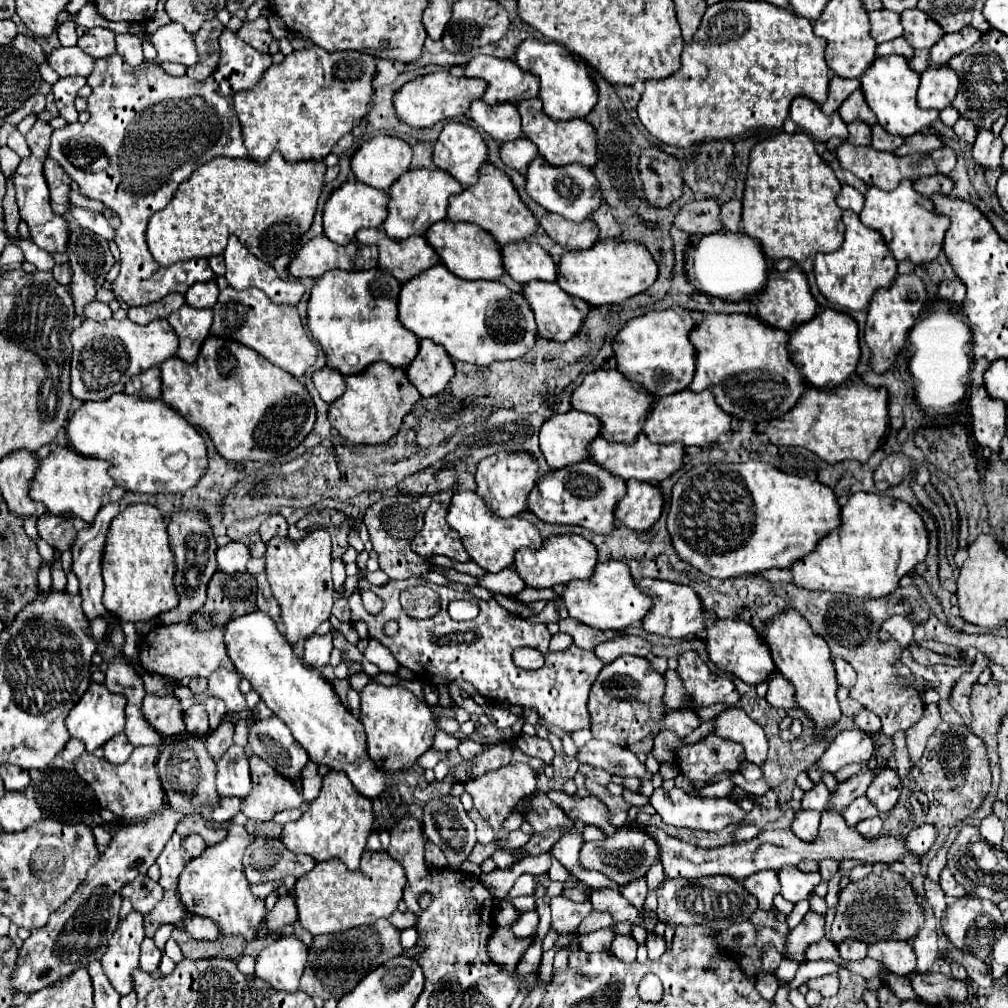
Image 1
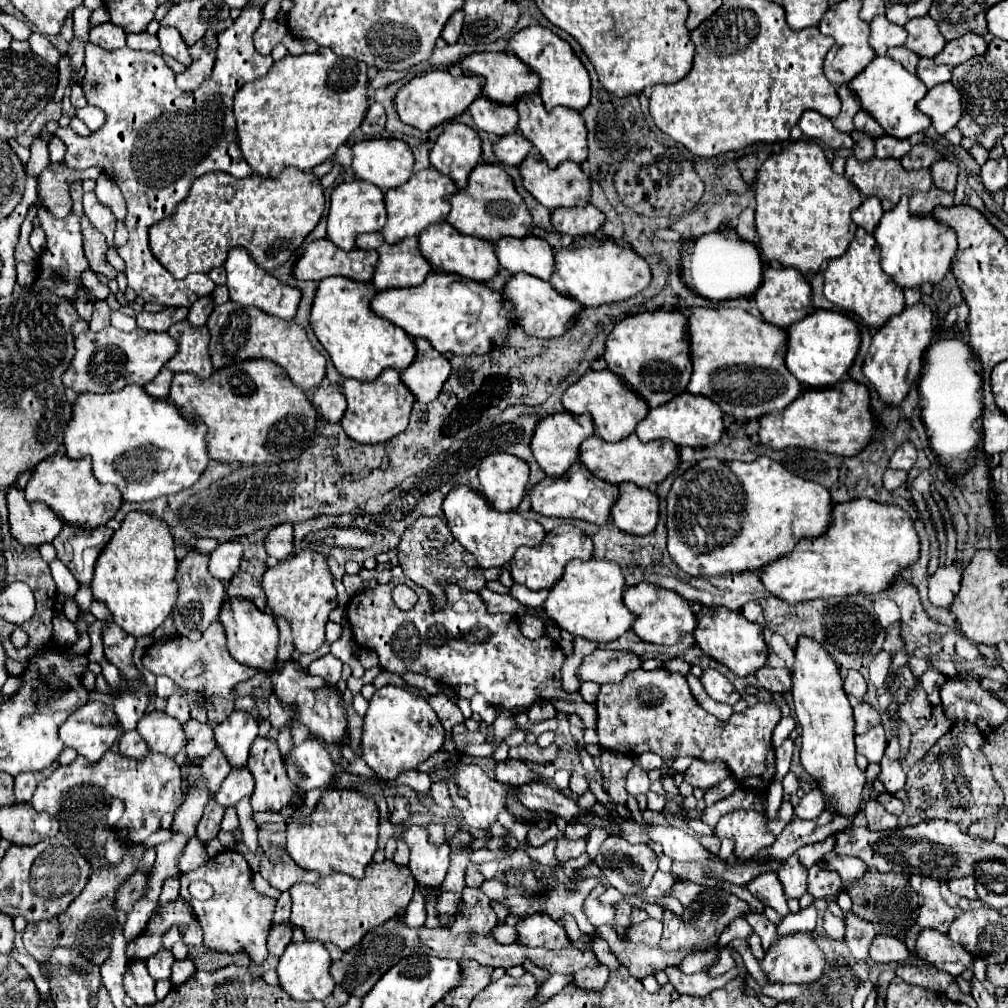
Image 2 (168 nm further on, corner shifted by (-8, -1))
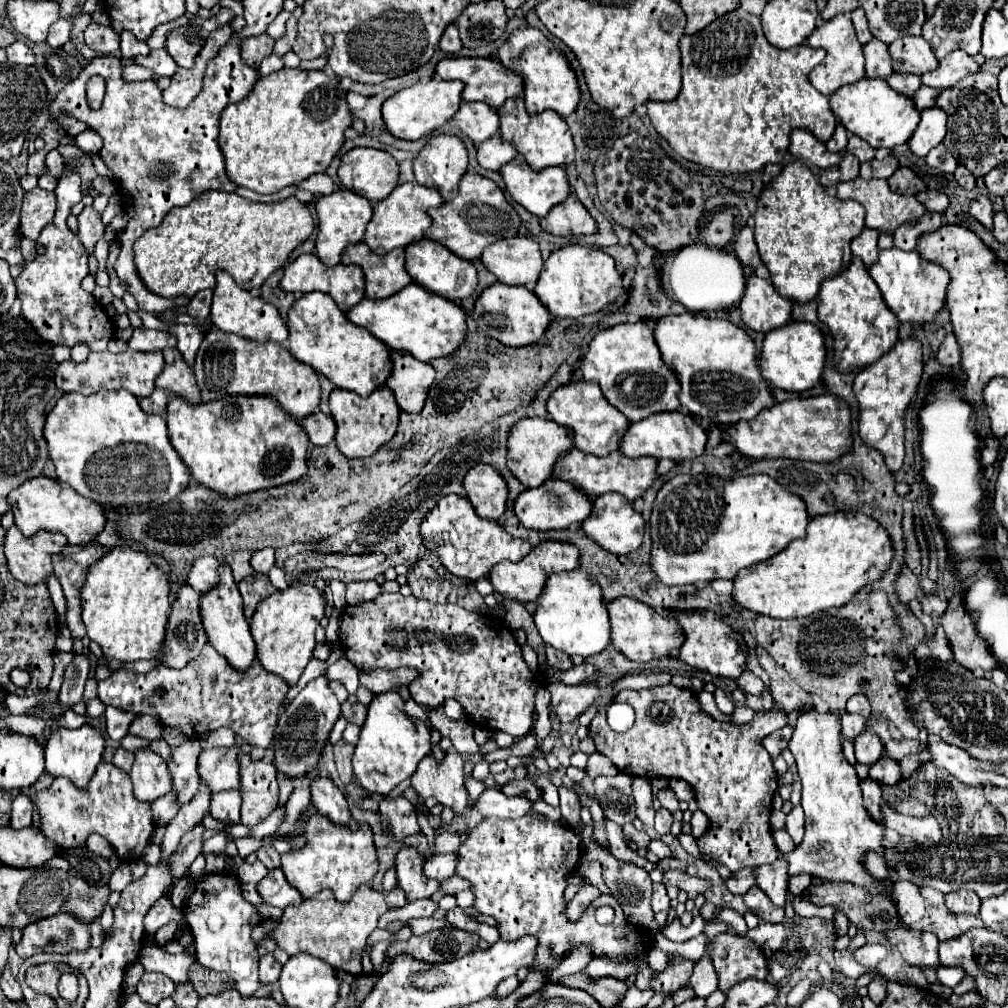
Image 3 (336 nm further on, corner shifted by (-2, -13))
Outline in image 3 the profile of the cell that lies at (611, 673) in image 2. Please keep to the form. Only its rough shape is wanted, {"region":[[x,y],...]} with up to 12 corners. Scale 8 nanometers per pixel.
{"region":[[550,682],[562,724],[576,720],[596,698],[596,682]]}

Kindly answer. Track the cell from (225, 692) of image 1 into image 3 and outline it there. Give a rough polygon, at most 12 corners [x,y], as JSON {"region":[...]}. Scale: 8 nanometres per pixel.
{"region":[[240,746],[202,750],[198,772],[212,792],[240,790]]}

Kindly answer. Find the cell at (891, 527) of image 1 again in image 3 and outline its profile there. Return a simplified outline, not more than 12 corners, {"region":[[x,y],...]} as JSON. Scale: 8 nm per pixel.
{"region":[[822,514],[738,572],[734,600],[772,618],[848,604],[890,568],[874,518]]}

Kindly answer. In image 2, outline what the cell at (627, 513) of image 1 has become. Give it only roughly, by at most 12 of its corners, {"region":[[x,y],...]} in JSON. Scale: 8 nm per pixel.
{"region":[[624,482],[610,510],[626,534],[650,534],[658,496]]}

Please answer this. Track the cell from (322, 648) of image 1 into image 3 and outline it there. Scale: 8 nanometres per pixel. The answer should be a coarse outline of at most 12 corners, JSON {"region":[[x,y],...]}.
{"region":[[322,674],[280,714],[276,770],[318,768],[340,714]]}

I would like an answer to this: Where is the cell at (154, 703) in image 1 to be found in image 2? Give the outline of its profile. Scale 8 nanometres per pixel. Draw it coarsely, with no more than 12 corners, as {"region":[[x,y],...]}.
{"region":[[166,712],[138,722],[150,752],[174,758],[184,748],[182,724]]}

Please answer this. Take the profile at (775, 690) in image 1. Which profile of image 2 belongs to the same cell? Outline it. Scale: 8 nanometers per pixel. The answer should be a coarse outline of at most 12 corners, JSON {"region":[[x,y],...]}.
{"region":[[762,666],[758,684],[770,692],[786,692],[792,686],[786,668]]}

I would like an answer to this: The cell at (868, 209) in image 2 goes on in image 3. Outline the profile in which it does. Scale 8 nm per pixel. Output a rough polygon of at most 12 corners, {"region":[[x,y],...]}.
{"region":[[868,226],[854,238],[852,254],[866,266],[878,258],[878,230]]}

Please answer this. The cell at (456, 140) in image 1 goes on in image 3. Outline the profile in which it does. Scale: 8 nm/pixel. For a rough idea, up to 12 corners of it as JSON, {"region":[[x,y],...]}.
{"region":[[434,136],[416,156],[416,182],[448,202],[468,154],[458,136]]}

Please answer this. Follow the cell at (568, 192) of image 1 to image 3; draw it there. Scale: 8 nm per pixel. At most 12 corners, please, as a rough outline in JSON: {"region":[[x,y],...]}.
{"region":[[502,166],[510,196],[544,218],[572,192],[560,166]]}

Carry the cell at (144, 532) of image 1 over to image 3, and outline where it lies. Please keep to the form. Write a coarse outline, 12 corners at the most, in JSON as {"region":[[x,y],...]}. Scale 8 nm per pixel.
{"region":[[110,548],[90,566],[82,622],[106,656],[154,658],[168,574]]}

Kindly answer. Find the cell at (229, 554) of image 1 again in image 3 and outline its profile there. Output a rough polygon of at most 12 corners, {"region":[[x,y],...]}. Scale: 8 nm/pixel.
{"region":[[202,556],[188,570],[186,582],[198,592],[218,586],[220,562]]}

